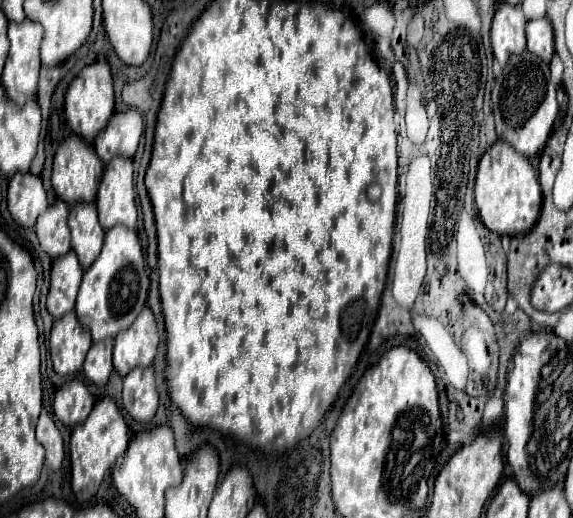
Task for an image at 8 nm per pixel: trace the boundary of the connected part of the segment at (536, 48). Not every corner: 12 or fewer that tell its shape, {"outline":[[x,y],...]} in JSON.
{"outline":[[545,17],[527,21],[527,49],[551,61],[553,29]]}

